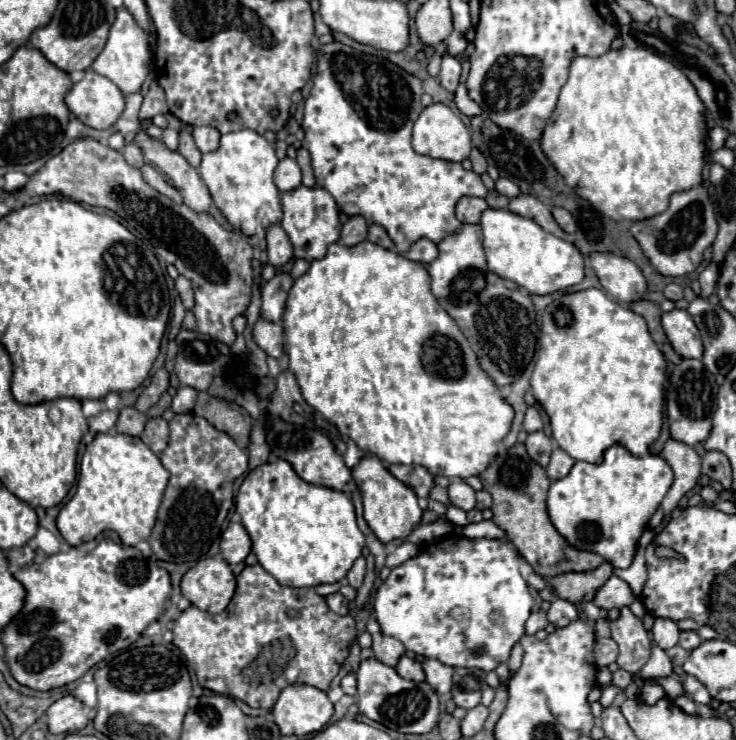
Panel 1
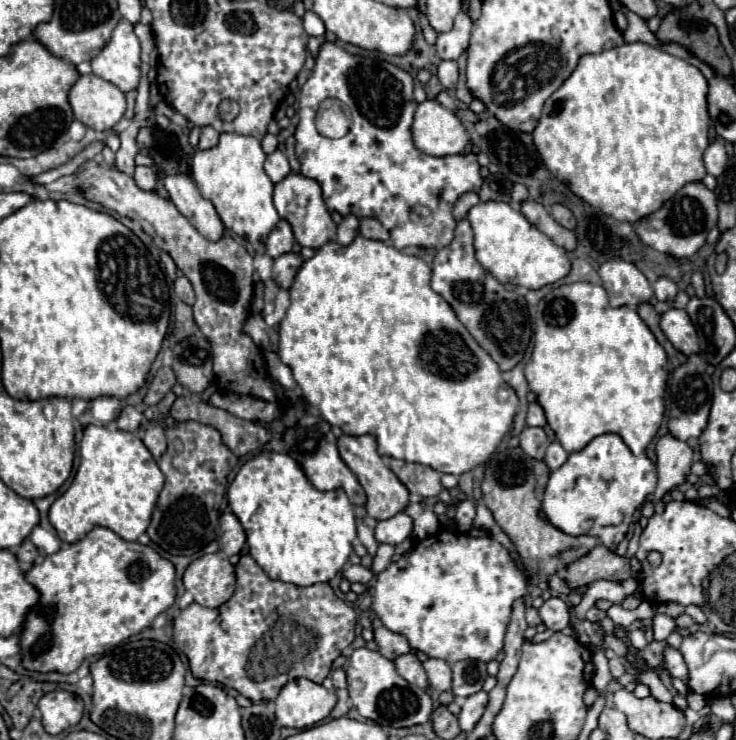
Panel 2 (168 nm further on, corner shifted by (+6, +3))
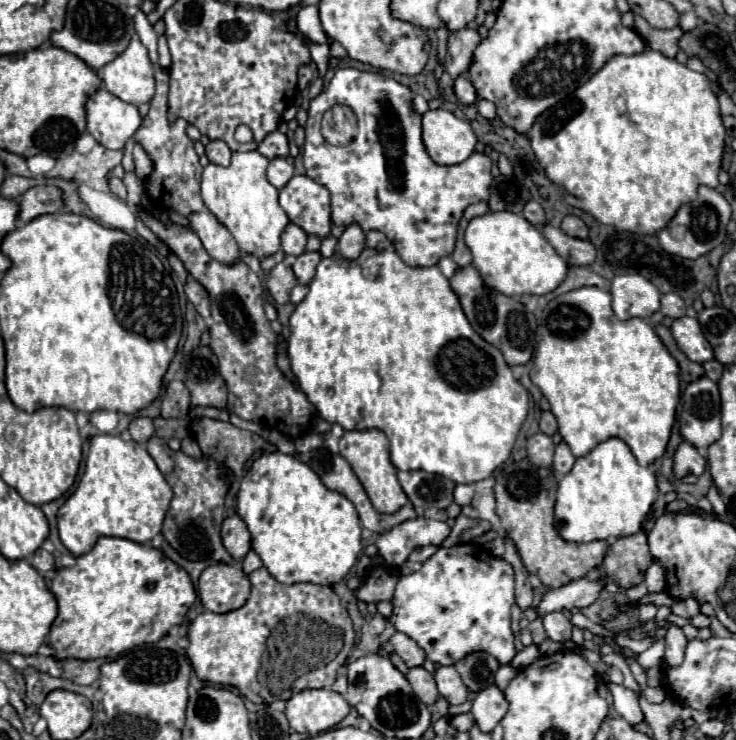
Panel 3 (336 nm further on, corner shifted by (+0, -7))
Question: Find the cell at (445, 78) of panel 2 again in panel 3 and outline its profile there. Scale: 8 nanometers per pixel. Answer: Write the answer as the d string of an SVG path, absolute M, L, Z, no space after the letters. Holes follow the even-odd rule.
M463 74L463 76L457 76L457 78L455 78L453 90L455 90L457 100L459 100L459 102L463 102L463 104L471 104L471 102L477 98L477 96L475 96L475 88L473 88L473 84L471 84L471 80L469 80L469 76L467 76L467 74Z

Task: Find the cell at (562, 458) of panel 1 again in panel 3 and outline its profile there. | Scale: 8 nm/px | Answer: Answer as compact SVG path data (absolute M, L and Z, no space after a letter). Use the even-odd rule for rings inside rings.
M561 442L561 444L555 448L553 470L555 470L559 476L563 476L563 474L567 474L567 472L573 468L573 464L575 464L575 456L571 454L569 446L567 446L565 442Z

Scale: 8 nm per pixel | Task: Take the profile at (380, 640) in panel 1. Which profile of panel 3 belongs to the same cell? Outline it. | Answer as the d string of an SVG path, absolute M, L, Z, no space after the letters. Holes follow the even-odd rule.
M395 632L389 642L395 648L395 652L403 658L403 662L407 664L407 668L421 666L425 662L425 652L409 636L405 636L401 632Z

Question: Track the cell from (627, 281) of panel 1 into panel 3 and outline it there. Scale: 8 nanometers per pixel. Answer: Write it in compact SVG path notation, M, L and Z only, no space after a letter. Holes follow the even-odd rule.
M621 274L611 282L613 312L619 320L647 318L659 310L659 290L639 274Z

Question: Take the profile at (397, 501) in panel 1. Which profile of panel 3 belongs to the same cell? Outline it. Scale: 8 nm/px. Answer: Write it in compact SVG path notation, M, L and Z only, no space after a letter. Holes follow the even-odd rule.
M351 430L345 432L341 442L339 442L339 452L341 456L351 464L355 476L359 478L359 482L363 484L373 508L381 514L395 514L401 506L405 506L409 500L397 480L397 468L391 464L389 460L389 442L387 436L381 430Z

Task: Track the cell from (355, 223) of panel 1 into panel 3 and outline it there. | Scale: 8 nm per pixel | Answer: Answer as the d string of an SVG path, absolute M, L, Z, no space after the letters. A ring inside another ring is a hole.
M357 224L347 226L337 242L337 252L345 258L357 258L363 248L365 248L365 232Z

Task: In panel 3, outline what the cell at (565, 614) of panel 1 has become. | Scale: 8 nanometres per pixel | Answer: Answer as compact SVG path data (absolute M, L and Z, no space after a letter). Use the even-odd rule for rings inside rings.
M549 612L547 616L543 616L543 626L547 630L547 636L555 642L565 642L571 640L571 630L573 624L569 622L565 612Z

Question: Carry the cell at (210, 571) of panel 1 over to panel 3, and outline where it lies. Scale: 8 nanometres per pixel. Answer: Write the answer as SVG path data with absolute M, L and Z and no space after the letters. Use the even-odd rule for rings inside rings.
M213 564L199 576L199 598L205 610L225 614L241 608L249 596L249 578L241 568L229 564Z

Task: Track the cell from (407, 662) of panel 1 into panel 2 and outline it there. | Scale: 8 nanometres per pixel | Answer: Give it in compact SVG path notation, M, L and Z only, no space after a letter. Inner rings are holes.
M403 654L403 656L397 656L395 658L395 668L397 672L411 684L419 686L419 688L427 688L427 674L421 666L421 660L415 656L415 654Z

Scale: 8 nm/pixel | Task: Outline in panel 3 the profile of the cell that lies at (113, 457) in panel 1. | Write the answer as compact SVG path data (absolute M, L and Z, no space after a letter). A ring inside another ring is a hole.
M97 434L91 438L85 474L57 512L61 542L73 556L87 554L101 536L119 536L145 544L161 532L171 498L171 486L141 444L125 442L117 434Z

